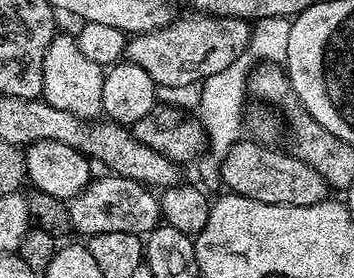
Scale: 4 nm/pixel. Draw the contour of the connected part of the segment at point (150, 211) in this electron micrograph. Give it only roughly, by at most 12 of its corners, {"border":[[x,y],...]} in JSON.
{"border":[[97,176],[67,202],[85,238],[161,224],[149,186]]}

